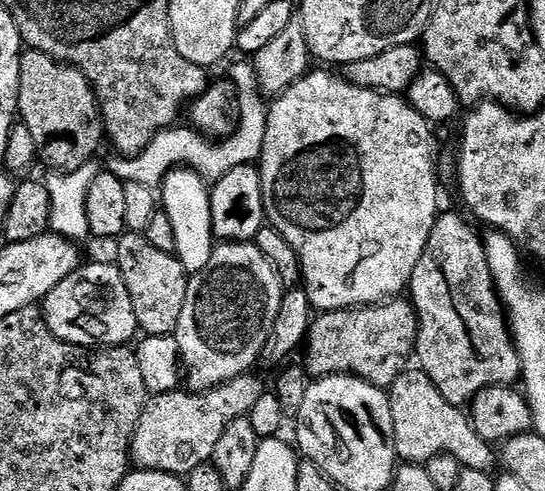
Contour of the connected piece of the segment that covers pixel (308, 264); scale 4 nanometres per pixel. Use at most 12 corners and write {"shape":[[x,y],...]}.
{"shape":[[316,68],[271,103],[267,225],[313,311],[409,289],[440,206],[403,97]]}

